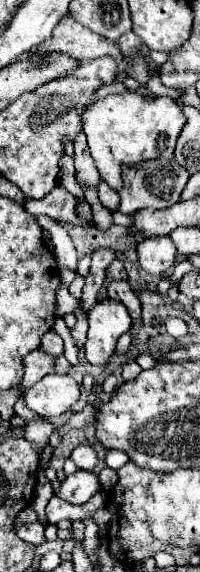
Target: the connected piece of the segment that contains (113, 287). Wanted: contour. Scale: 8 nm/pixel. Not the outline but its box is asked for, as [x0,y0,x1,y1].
[107,279,141,321]

